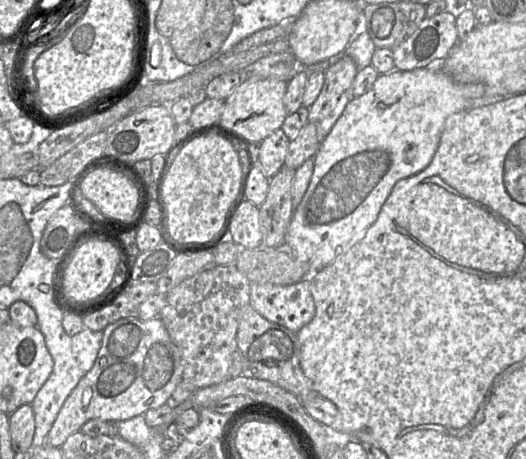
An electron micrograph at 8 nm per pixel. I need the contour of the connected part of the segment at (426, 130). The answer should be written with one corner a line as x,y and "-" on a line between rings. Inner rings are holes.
438,67
415,69
412,71
393,70
387,74
381,74
373,84
373,87
364,95
354,97
345,107
342,115
336,121
328,135
321,141
315,154
314,170
309,186
296,206
285,236
285,247
275,249
289,250
297,259
309,265
309,275
331,264
339,254
351,248
359,242
375,223
378,215
389,197
395,184
404,178
410,177
425,169
432,161
437,150
446,119
455,114
473,108
473,101
484,96
486,87
482,83
462,84
454,81
449,75
439,70

